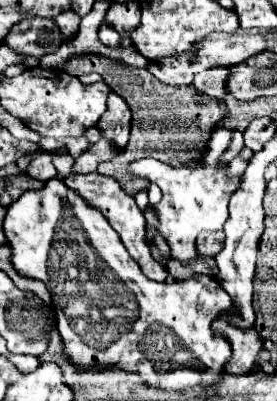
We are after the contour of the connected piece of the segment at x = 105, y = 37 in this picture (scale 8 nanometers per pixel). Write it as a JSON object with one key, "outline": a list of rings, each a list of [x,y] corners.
{"outline":[[[101,24],[101,28],[99,28],[99,40],[105,46],[111,46],[111,48],[121,46],[121,36],[111,26],[107,26],[107,24]]]}

